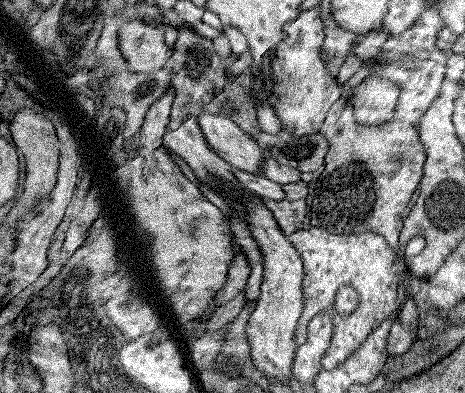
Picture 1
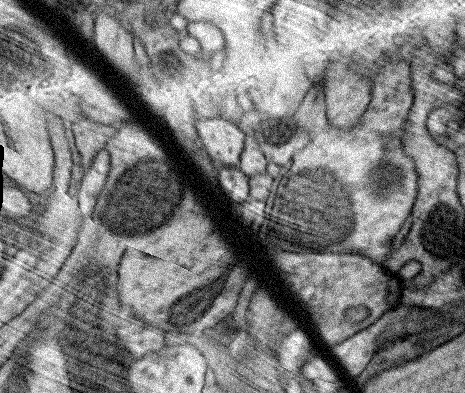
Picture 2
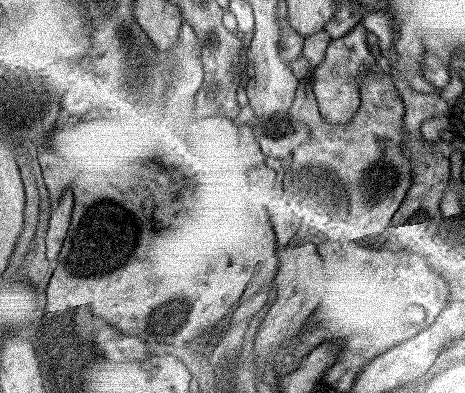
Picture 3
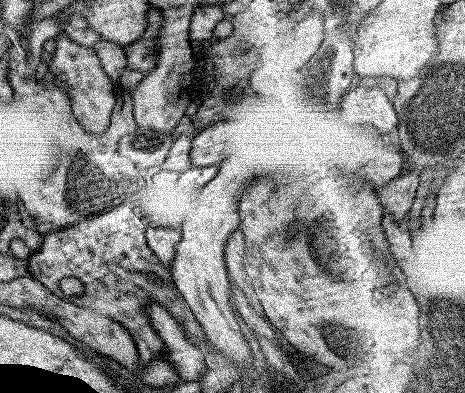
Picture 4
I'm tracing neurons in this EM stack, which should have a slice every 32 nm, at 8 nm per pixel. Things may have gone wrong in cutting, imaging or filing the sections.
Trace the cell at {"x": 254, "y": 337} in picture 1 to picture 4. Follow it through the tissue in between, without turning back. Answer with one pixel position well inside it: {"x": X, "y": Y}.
{"x": 200, "y": 282}

